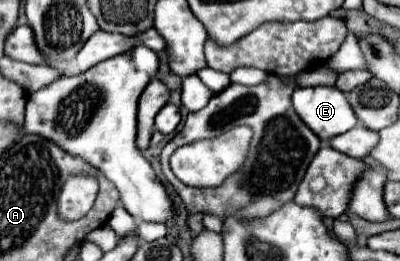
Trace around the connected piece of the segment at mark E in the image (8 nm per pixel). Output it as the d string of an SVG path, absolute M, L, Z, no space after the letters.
M334 86L296 88L292 94L292 104L300 120L322 142L344 134L358 124L346 94Z

